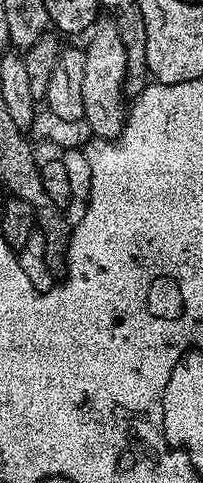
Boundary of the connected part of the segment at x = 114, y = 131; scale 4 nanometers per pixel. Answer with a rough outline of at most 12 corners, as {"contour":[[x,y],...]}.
{"contour":[[99,16],[84,45],[84,122],[113,140],[126,127],[124,44]]}

